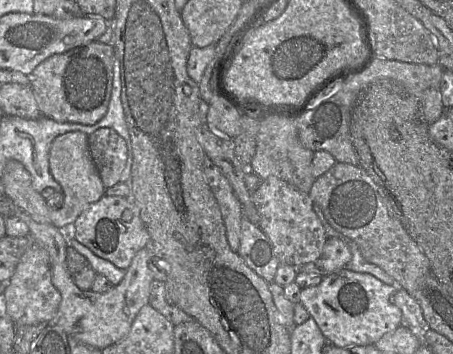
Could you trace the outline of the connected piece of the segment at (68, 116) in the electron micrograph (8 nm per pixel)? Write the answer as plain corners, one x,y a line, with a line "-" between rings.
93,41
65,53
54,54
40,63
27,76
42,116
57,122
82,125
100,121
108,111
115,60
112,44

